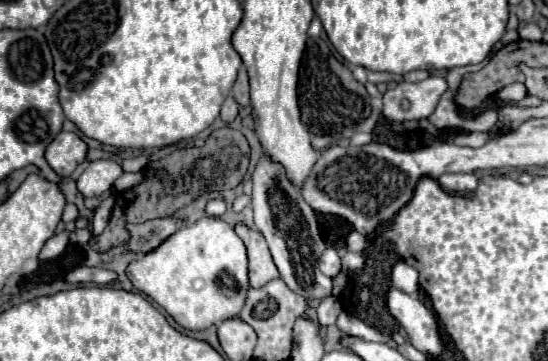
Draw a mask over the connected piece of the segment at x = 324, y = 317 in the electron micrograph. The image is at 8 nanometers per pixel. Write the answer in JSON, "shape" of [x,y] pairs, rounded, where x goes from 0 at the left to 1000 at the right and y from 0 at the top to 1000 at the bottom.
{"shape":[[[611,820],[593,825],[593,831],[582,842],[582,853],[578,853],[578,892],[582,892],[582,903],[611,898],[619,864],[622,864],[622,842],[619,842],[619,831],[615,831]]]}

